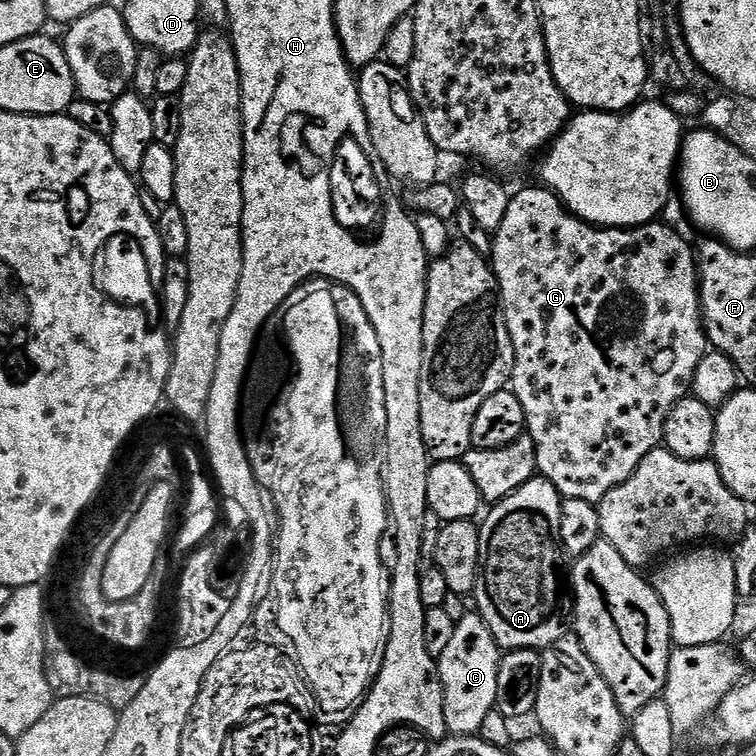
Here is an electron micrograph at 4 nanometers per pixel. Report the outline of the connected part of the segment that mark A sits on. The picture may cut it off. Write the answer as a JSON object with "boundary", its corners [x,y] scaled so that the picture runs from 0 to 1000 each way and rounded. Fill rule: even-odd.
{"boundary":[[[718,632],[697,635],[668,661],[644,673],[646,684],[635,701],[635,761],[627,784],[628,808],[649,817],[651,837],[663,858],[725,857],[749,839],[746,803],[754,799],[754,778],[749,771],[747,737],[741,718],[743,657],[728,636]]]}

